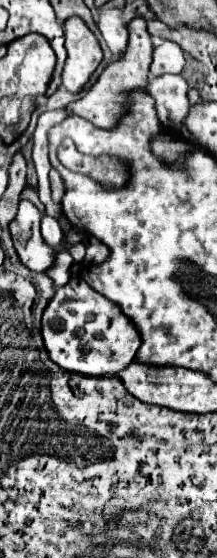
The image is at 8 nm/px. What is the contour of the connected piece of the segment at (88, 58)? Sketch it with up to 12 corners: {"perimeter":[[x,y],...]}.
{"perimeter":[[78,16],[64,22],[66,90],[78,92],[100,64],[96,36]]}

